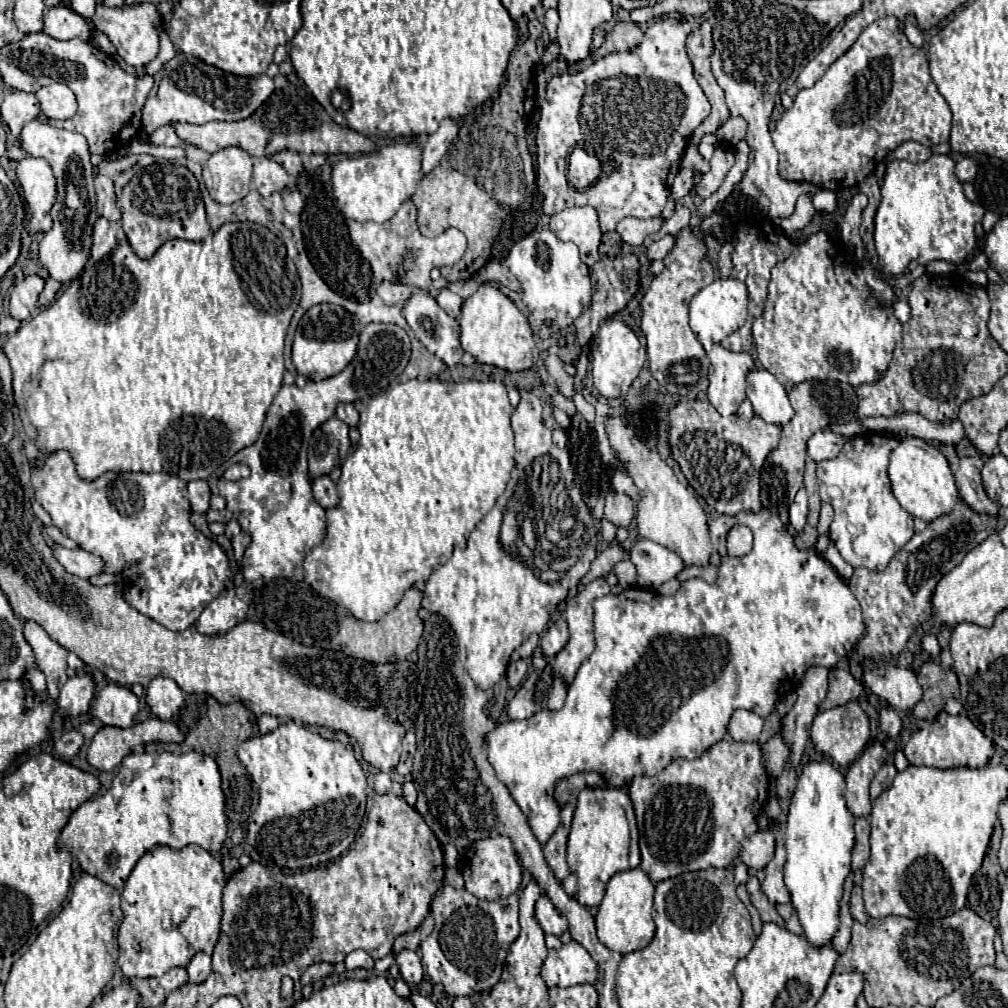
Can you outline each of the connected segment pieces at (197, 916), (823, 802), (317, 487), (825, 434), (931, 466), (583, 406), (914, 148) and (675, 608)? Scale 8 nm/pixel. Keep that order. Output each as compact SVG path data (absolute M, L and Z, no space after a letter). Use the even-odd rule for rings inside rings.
M197 844L179 850L169 846L147 850L129 874L121 894L125 914L117 934L121 972L129 980L163 976L175 966L187 966L199 950L211 954L219 938L221 890L225 884L221 862Z
M827 760L803 766L785 828L785 886L791 894L791 904L803 926L803 934L813 946L829 944L839 928L839 902L845 878L851 872L853 824L855 816L845 802L845 778Z
M329 476L315 478L315 482L313 482L313 496L319 502L319 506L323 506L325 510L335 508L339 504L337 486L335 486L335 482Z
M819 430L809 438L807 454L815 462L837 458L837 454L843 450L847 440L849 438L845 438L843 434L837 434L837 432L831 432L831 430Z
M903 438L901 444L893 450L889 464L889 478L893 494L899 500L899 504L911 516L921 518L925 522L933 522L935 518L949 514L955 502L959 502L959 492L947 458L937 448L929 446L919 438Z
M577 388L577 394L575 394L575 406L577 406L577 412L579 414L583 414L585 416L585 420L589 422L589 426L593 426L593 420L595 420L595 408L583 398L583 394L581 394L581 390Z
M903 142L897 150L893 150L889 160L909 160L909 162L925 162L929 158L929 148L917 144L917 142Z
M763 508L757 514L741 512L737 516L717 516L715 520L711 520L709 532L711 532L713 548L723 558L721 566L719 566L719 578L713 586L707 584L705 580L691 578L691 580L685 580L681 584L681 588L671 596L661 596L657 592L641 590L641 588L627 588L627 590L621 590L619 594L607 594L603 598L597 598L593 602L595 642L597 642L597 646L595 646L593 654L577 670L577 676L575 676L575 680L571 682L571 686L567 690L565 706L557 712L541 710L541 712L537 712L537 714L533 714L531 718L525 718L525 720L505 720L505 722L497 724L495 730L491 730L491 734L487 734L489 762L495 768L497 778L509 788L513 800L519 804L519 808L527 816L527 822L529 822L535 838L541 844L545 844L559 826L559 806L553 800L553 788L559 780L569 778L569 776L579 774L579 772L601 772L609 786L623 788L633 780L633 776L655 776L655 774L659 774L659 770L663 770L669 762L673 762L677 758L689 758L689 760L699 758L713 744L721 742L721 738L727 732L729 718L737 708L745 708L745 710L751 710L751 712L759 714L761 718L767 718L775 710L775 702L779 698L779 686L781 686L783 680L795 680L795 684L799 684L799 680L803 678L803 674L811 666L833 668L841 658L845 658L851 652L855 642L863 636L865 624L863 624L861 608L859 608L859 602L855 600L855 596L851 594L847 582L815 550L805 550L805 552L797 550L795 544L793 544L793 536L785 530L785 526L781 524L777 514ZM739 524L747 526L753 532L753 550L749 554L741 556L741 558L729 558L727 548L725 548L725 540L727 540L729 530L733 526L739 526Z

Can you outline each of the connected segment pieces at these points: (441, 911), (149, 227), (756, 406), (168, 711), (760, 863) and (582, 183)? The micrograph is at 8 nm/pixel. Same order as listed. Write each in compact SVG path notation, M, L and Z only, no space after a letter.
M443 884L433 902L435 930L421 942L421 962L433 982L441 982L449 996L473 996L491 990L503 972L509 946L519 936L517 918L519 896L511 894L507 900L479 900L465 888L455 890Z
M169 162L147 166L147 170L135 174L123 188L119 210L123 214L121 224L127 240L133 252L143 260L149 260L167 240L181 238L201 242L213 234L205 218L205 204L199 192L199 184L185 166Z
M753 370L747 376L747 400L753 406L755 416L767 424L785 426L793 418L785 388L767 370Z
M157 676L147 686L145 694L147 694L147 704L151 706L153 714L159 716L161 720L171 720L185 702L183 692L177 686L177 682L165 676Z
M775 824L771 830L761 830L761 832L755 832L751 838L745 838L743 852L741 852L743 864L755 870L765 868L767 862L771 862L773 858L777 834L779 834L779 824Z
M577 146L569 156L567 178L573 188L583 190L601 178L603 168L605 168L605 160L601 160L595 154L589 154L587 150Z

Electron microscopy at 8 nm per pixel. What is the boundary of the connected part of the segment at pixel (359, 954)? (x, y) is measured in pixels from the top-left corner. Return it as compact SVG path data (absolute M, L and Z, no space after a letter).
M355 950L345 958L345 968L347 970L355 970L355 968L365 968L371 970L375 964L375 960L365 952L365 950Z

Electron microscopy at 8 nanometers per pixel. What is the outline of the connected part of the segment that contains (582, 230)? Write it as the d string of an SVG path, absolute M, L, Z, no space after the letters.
M575 206L559 214L553 214L551 232L555 232L557 238L563 242L577 244L581 252L581 260L587 266L593 266L599 260L597 248L601 244L601 230L599 230L597 214L591 206Z

